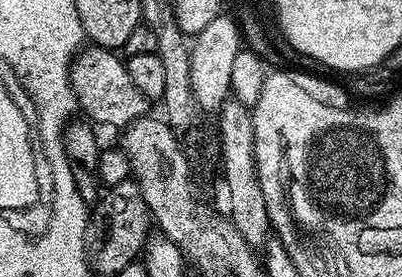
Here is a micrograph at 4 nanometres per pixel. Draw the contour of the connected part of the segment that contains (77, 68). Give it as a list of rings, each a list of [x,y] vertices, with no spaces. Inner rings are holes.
[[[91,44],[80,49],[71,63],[71,87],[79,101],[79,110],[87,113],[84,115],[100,127],[126,128],[148,113],[149,100],[135,87],[127,71],[126,61],[118,56],[114,50],[104,50]]]

